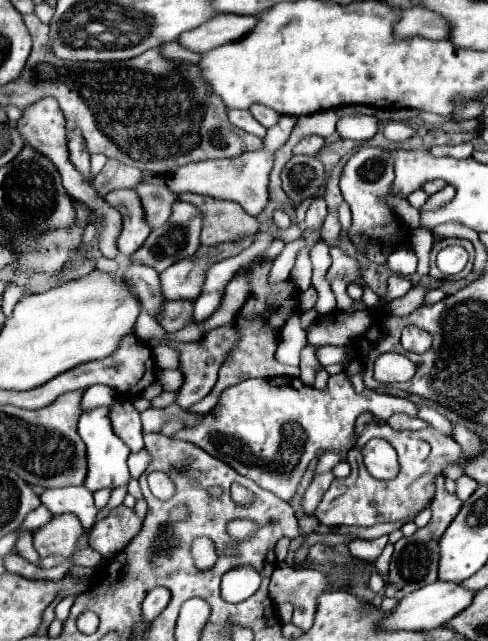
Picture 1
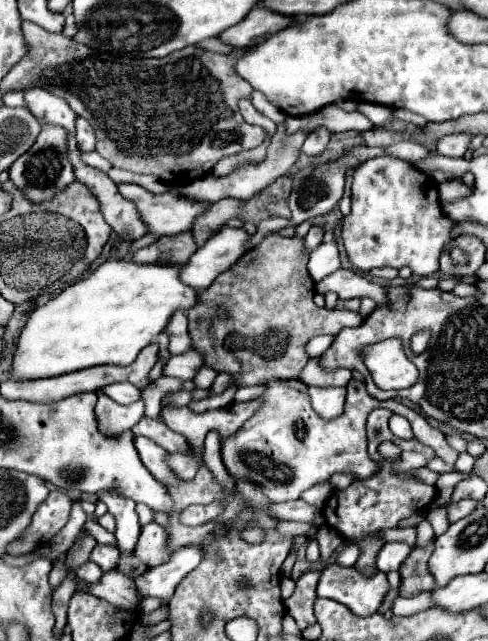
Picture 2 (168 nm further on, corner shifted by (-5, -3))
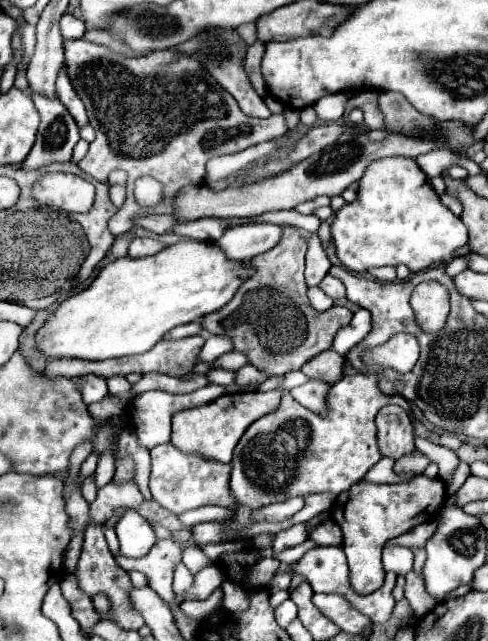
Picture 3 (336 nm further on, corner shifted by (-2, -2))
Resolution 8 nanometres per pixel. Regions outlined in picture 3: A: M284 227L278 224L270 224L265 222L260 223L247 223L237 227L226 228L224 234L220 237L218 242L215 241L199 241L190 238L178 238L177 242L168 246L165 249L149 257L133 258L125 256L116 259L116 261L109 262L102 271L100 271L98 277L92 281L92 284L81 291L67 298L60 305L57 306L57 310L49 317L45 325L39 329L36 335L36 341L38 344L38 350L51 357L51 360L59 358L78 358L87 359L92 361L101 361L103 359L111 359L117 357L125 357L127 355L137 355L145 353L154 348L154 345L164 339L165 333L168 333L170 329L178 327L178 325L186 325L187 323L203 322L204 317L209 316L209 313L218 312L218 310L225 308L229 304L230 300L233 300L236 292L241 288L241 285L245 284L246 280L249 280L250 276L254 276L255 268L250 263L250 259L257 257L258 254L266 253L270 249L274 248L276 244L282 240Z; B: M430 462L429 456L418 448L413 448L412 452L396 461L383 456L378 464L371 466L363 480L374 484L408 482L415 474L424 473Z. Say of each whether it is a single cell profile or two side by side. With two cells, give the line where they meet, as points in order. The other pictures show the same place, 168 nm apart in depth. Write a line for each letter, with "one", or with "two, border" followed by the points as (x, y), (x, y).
A: two, border (217, 242), (218, 246), (230, 258), (248, 260)
B: two, border (395, 461), (394, 470), (397, 473), (411, 473), (413, 475)

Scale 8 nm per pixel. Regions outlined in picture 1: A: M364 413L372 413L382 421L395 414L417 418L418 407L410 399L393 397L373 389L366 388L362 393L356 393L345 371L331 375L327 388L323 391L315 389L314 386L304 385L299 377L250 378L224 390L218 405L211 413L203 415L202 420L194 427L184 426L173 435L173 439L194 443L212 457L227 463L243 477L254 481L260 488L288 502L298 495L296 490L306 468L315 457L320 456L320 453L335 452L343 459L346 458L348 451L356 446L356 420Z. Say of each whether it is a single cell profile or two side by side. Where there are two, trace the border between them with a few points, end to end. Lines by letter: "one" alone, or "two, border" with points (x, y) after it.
A: one

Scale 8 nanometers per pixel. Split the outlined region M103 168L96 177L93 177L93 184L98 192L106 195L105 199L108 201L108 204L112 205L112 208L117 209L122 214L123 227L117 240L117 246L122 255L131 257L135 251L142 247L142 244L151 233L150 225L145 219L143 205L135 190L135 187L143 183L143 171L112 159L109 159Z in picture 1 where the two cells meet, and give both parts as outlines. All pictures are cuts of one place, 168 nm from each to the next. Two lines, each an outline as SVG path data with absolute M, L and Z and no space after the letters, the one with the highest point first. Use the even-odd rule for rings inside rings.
M109 159L103 168L93 177L94 187L102 195L117 189L133 189L143 183L143 171L136 167Z
M133 188L109 191L105 199L108 204L112 205L112 208L122 214L123 227L117 240L117 246L122 255L131 257L135 251L142 247L151 233L140 197Z

